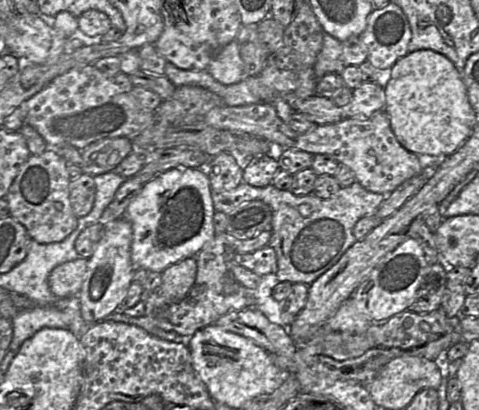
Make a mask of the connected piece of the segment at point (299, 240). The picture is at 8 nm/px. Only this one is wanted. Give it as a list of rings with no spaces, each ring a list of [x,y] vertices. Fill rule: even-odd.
[[[357,181],[341,188],[329,199],[312,194],[295,196],[272,185],[257,188],[242,182],[236,188],[216,193],[211,191],[214,209],[231,214],[243,203],[260,200],[272,209],[271,238],[268,246],[276,253],[279,282],[302,283],[309,287],[316,279],[335,265],[342,255],[357,241],[353,235],[355,224],[363,217],[373,216],[385,197],[369,192]]]

